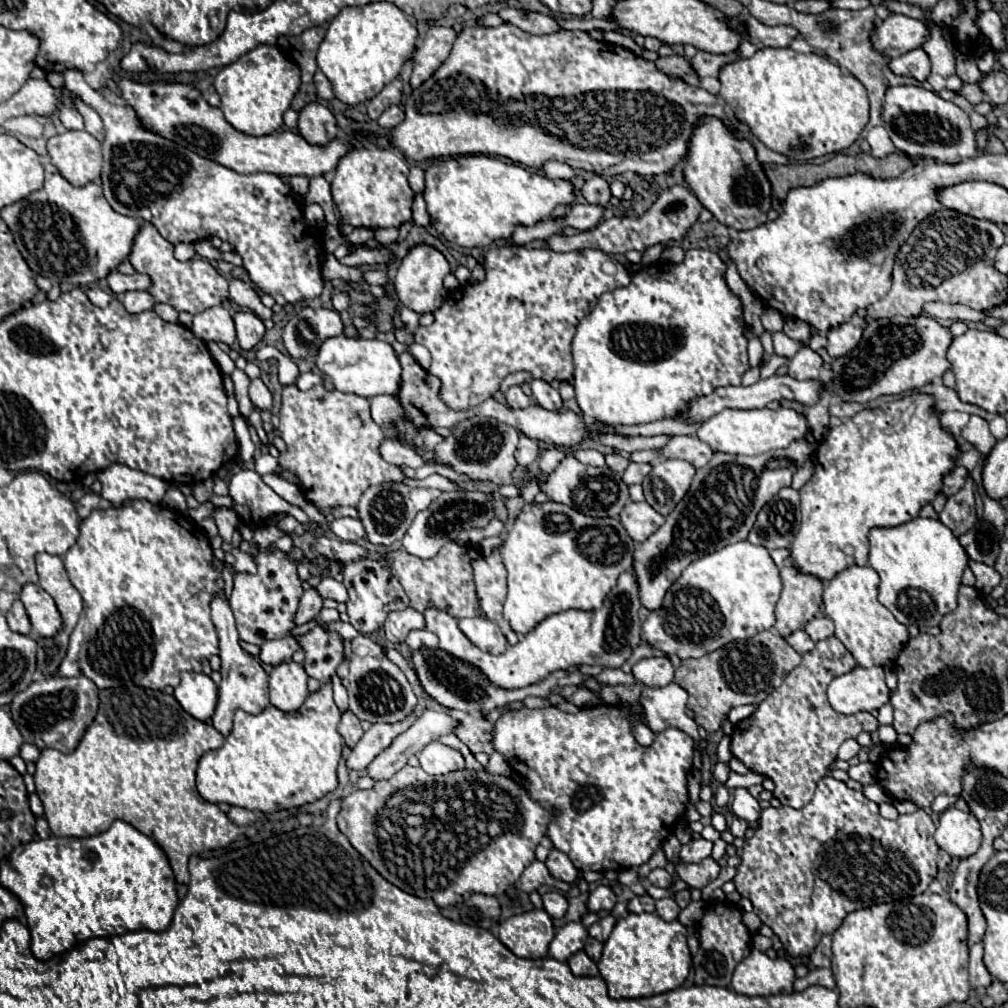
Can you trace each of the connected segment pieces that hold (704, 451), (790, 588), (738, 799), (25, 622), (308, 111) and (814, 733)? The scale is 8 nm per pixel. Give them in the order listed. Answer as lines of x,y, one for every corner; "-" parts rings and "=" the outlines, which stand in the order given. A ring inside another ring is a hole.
671,436
669,442
659,448
659,454
663,458
679,458
693,464
695,468
703,468
713,456
713,450
697,436
=
785,566
781,570
783,592
777,602
777,624
775,628
785,638
795,630
801,630
821,608
821,590
823,582
813,576
797,570
797,566
=
735,788
733,790
733,804
731,804
731,810
749,822
749,830
747,834
753,834
755,828
757,828
757,820
759,820
759,812
761,812
761,806
759,806
759,800
755,796
751,796
751,792
747,788
=
15,600
13,606
9,608
9,612
5,614
7,624
11,630
19,632
19,634
31,634
31,624
29,624
29,616
25,614
25,608
21,604
21,600
=
311,102
303,110
299,110
297,130
307,142
325,146
337,136
337,122
325,106
321,106
319,102
=
835,636
819,640
813,650
803,654
803,662
785,676
783,684
775,688
749,718
735,724
731,736
733,756
749,770
771,778
775,782
773,796
777,796
783,806
805,806
813,798
817,782
829,772
841,742
857,738
863,730
875,732
879,728
877,718
869,712
845,716
829,706
829,682
835,676
851,672
855,666
855,658

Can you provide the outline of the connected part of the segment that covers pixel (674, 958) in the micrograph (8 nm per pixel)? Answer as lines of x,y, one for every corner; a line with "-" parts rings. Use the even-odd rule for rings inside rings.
627,914
619,918
609,940
603,946
603,956
597,968
607,982
609,996
621,998
641,998
655,996
679,988
691,966
691,954
687,948
687,930
681,922
665,922
657,914

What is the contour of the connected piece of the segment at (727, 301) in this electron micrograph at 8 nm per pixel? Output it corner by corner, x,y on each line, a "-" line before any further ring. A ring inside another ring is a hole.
687,250
683,262
679,264
669,264
669,262
657,262
651,266
641,268
639,272
635,272
631,276
629,286
625,288
617,288
611,292
605,292
597,306
591,310
589,316
585,316
575,332
573,338
573,364
575,364
575,372
573,372
573,386
575,386
575,398
577,404
583,412
583,416
589,416
593,420
605,422
605,424
625,424
625,426
633,426
633,424
645,424
645,422
653,422
659,418
673,418
679,410
683,410
687,406
689,400
697,398
697,396
705,396
711,394
715,388
719,386
739,386
743,374
749,370
749,360
747,360
747,338
745,338
745,320
743,320
743,306
741,300
729,290
727,282
725,282
725,268
727,264
719,258
717,252
711,250

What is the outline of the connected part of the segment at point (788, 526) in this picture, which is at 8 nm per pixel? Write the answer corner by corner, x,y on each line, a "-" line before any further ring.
783,488
775,494
757,514
755,526
749,532
751,544
761,544
767,550
789,548
797,536
801,514
799,514
799,492

